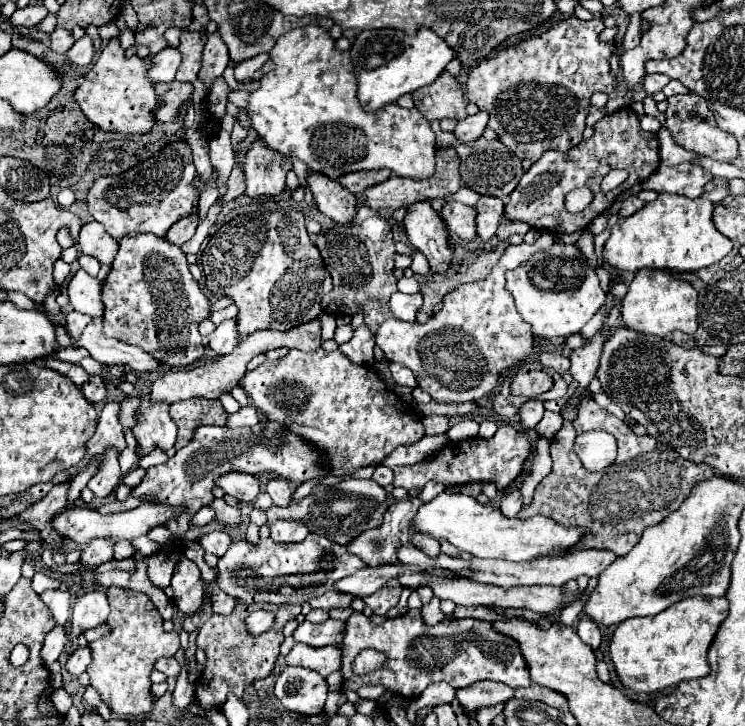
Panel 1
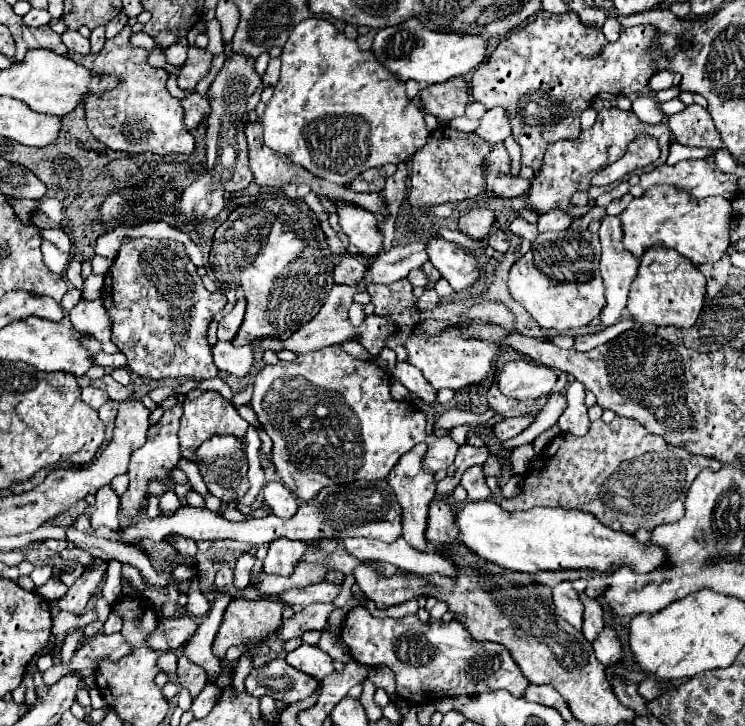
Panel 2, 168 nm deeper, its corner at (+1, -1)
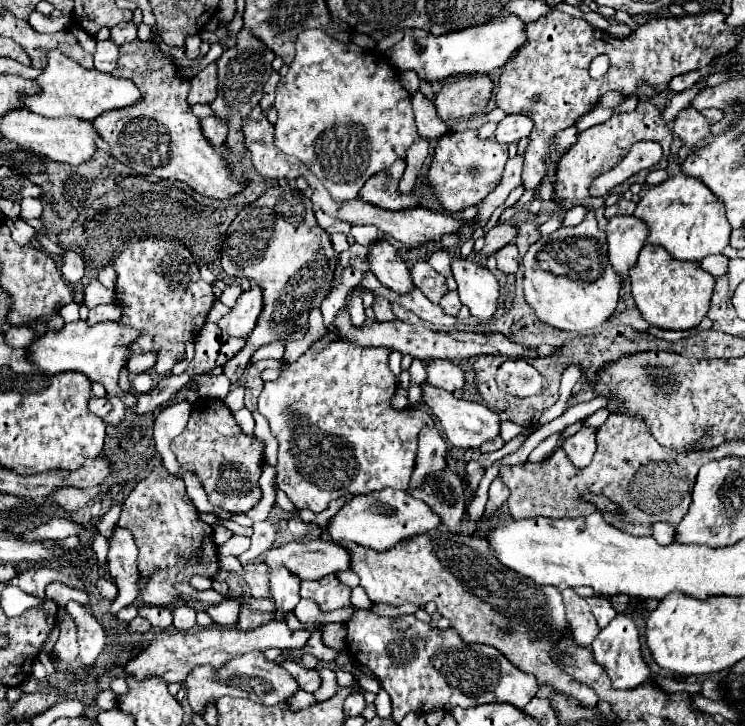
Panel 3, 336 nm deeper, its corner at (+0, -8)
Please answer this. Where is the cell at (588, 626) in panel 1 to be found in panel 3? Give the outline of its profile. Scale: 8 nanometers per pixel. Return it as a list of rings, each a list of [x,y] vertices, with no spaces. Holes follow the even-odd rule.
[[[590,597],[588,605],[590,605],[600,629],[604,629],[616,617],[616,609],[612,607],[612,603],[606,597]]]

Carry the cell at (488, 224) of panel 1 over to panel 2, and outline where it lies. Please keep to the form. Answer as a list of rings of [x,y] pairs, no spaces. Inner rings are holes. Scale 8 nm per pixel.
[[[493,230],[493,232],[489,234],[489,238],[487,238],[487,244],[489,244],[495,252],[501,252],[501,254],[505,254],[505,252],[509,250],[509,238],[507,238],[505,232],[501,232],[501,230]]]

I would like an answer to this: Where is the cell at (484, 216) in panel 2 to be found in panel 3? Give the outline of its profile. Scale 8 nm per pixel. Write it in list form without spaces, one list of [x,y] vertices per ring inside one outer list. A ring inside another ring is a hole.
[[[498,223],[498,225],[490,227],[488,233],[484,235],[488,255],[492,255],[492,253],[496,253],[498,249],[502,249],[504,245],[512,243],[514,237],[516,237],[516,233],[518,233],[518,227],[510,225],[510,223]]]

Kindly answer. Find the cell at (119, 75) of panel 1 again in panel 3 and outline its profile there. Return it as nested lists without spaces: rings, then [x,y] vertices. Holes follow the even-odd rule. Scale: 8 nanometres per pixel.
[[[140,39],[122,45],[120,59],[112,75],[130,77],[142,95],[134,105],[112,109],[92,121],[116,161],[128,165],[136,173],[184,181],[198,193],[212,199],[228,199],[244,187],[242,179],[230,177],[226,161],[202,137],[198,117],[190,113],[186,103],[190,83],[182,79],[176,65],[158,49],[158,45]]]

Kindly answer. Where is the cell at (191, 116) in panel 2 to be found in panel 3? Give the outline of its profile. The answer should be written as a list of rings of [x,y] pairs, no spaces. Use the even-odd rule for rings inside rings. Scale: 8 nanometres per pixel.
[[[204,117],[200,119],[200,127],[202,127],[202,135],[214,145],[220,147],[224,145],[226,139],[226,125],[222,121],[218,121],[218,117]]]

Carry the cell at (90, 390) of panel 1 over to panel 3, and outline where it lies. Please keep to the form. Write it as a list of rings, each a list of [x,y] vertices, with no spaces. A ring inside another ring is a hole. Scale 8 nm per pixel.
[[[92,397],[92,399],[88,401],[88,407],[90,407],[90,411],[92,411],[94,415],[98,415],[98,417],[108,415],[108,411],[112,409],[106,397]]]

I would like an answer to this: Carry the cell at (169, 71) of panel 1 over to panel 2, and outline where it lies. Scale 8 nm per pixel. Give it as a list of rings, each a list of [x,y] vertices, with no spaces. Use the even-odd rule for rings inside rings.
[[[181,38],[177,44],[167,48],[167,52],[165,52],[167,62],[173,66],[183,66],[185,58],[187,58],[187,50],[189,50],[189,42],[187,42],[187,38]]]

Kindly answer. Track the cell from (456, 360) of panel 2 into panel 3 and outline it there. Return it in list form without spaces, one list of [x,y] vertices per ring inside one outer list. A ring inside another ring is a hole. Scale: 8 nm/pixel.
[[[434,359],[428,361],[426,365],[426,373],[428,373],[428,383],[446,391],[456,391],[462,389],[466,379],[464,379],[464,369],[452,361],[442,361],[442,359]]]

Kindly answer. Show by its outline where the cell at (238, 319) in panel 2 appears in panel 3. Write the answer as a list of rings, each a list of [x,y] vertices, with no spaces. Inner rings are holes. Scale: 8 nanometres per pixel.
[[[252,283],[252,287],[238,297],[230,313],[218,321],[218,327],[226,331],[226,335],[230,337],[248,337],[248,333],[256,325],[260,309],[262,309],[262,291]]]

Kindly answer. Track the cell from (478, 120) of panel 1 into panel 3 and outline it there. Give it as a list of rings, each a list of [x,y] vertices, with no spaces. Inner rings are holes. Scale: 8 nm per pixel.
[[[506,115],[498,123],[498,127],[494,131],[494,137],[496,137],[498,143],[516,143],[522,137],[528,137],[530,135],[532,125],[534,123],[526,115]]]

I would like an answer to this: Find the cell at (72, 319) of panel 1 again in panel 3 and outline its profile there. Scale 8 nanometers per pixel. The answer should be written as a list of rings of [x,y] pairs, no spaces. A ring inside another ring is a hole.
[[[98,305],[94,309],[90,309],[86,323],[88,325],[96,325],[96,323],[104,323],[104,321],[118,321],[118,305]]]

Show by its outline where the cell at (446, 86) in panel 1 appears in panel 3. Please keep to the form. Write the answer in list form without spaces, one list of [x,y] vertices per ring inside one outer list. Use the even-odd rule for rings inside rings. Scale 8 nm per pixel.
[[[462,77],[458,81],[446,81],[444,87],[434,97],[434,107],[438,111],[438,117],[442,121],[454,121],[462,117],[472,117],[478,113],[484,113],[488,103],[492,99],[492,81],[490,77]]]

